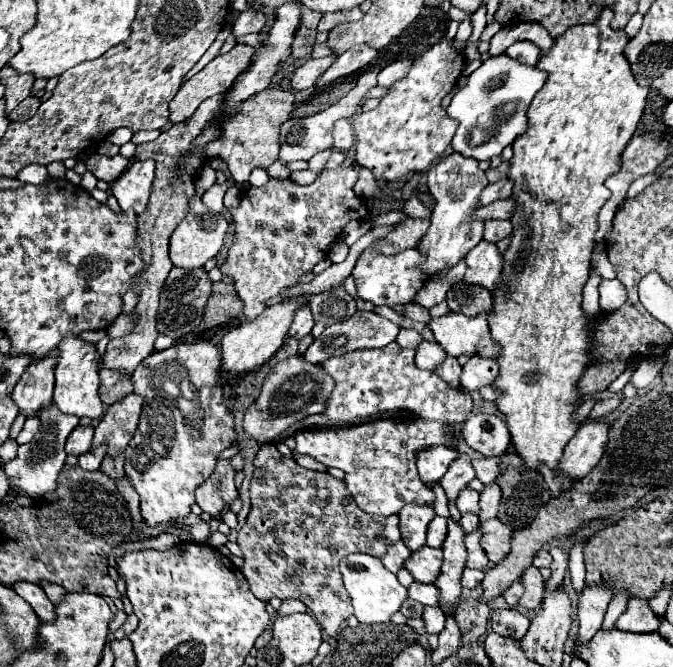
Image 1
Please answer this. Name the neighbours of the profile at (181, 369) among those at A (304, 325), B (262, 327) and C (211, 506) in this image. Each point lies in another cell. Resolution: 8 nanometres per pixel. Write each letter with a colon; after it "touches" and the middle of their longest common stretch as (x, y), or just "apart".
A: apart
B: touches (220, 368)
C: touches (204, 482)

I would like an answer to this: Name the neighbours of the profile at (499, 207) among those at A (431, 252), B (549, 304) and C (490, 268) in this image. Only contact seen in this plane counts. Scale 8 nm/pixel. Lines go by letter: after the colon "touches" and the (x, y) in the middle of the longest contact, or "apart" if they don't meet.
A: touches (476, 219)
B: touches (515, 206)
C: apart

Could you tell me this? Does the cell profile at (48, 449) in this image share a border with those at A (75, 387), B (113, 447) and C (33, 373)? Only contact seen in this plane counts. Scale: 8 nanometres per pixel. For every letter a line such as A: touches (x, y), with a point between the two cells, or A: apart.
A: touches (64, 412)
B: apart
C: touches (42, 406)

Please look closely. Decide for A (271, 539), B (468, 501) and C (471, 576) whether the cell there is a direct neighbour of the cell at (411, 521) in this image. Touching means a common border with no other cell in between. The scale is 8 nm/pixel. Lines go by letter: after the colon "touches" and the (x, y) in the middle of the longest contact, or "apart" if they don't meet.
A: touches (398, 526)
B: apart
C: apart

